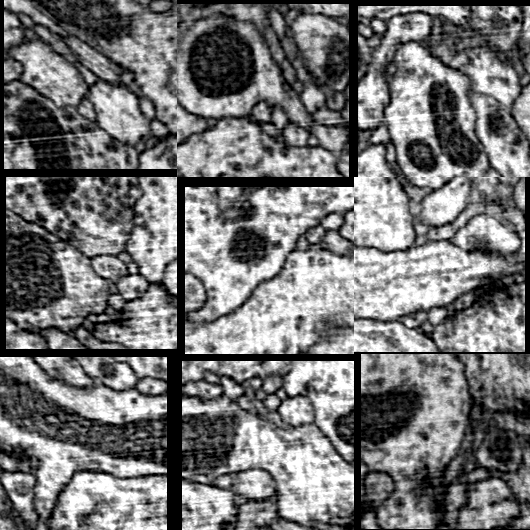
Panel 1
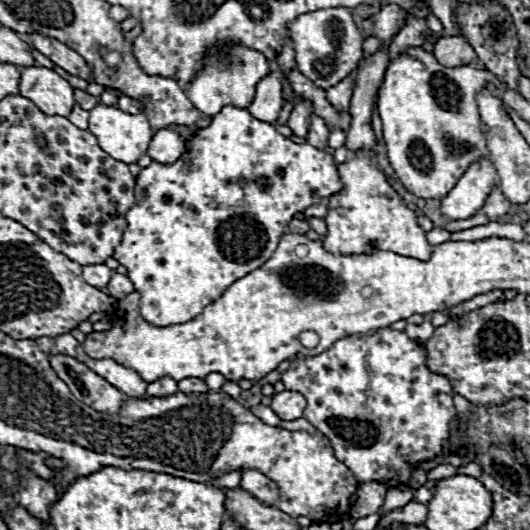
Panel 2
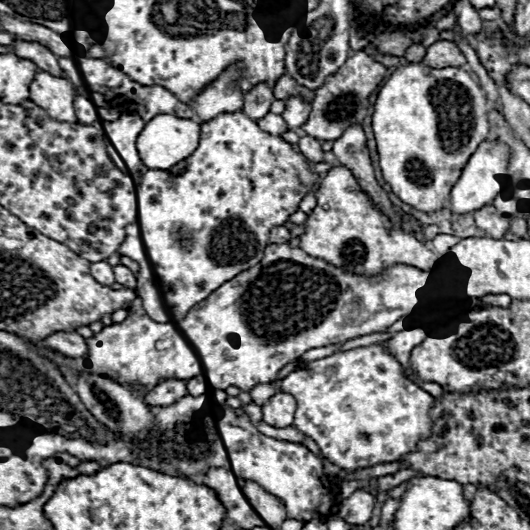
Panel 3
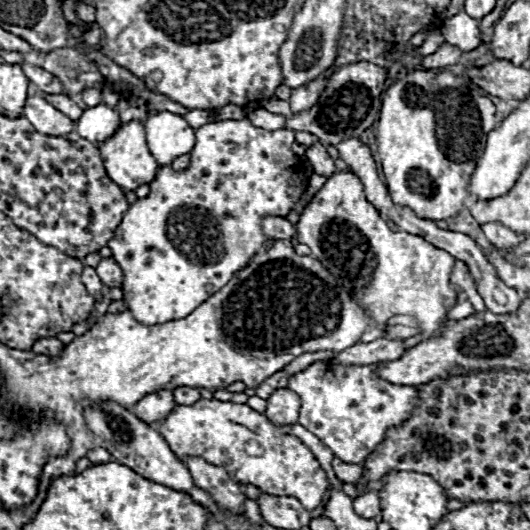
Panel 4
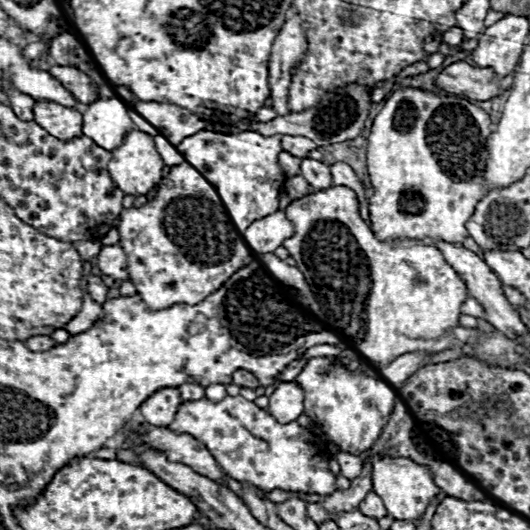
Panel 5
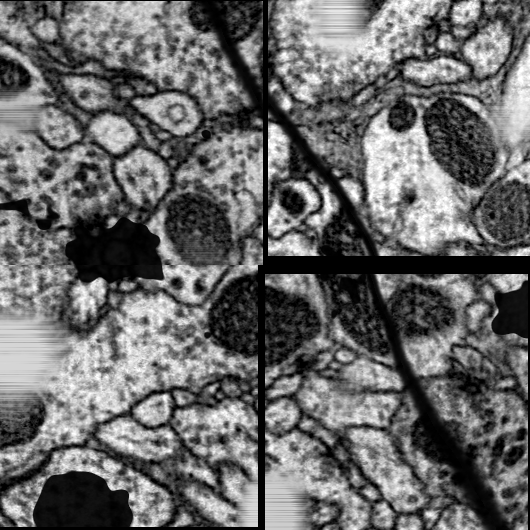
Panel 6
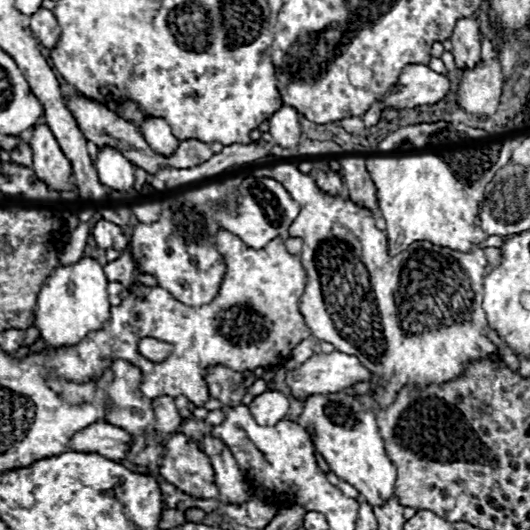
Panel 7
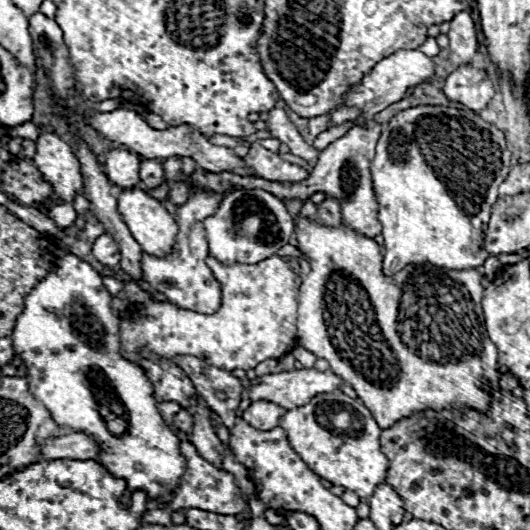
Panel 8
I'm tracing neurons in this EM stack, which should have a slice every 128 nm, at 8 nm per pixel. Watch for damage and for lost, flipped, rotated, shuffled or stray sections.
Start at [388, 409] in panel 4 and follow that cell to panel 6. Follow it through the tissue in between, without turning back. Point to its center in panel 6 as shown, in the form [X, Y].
[322, 396]

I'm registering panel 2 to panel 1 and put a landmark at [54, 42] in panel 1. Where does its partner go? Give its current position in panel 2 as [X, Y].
[50, 51]

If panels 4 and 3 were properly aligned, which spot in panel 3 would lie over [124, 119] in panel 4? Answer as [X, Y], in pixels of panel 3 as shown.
[117, 122]

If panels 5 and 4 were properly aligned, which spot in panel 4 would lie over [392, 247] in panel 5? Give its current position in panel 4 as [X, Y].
[399, 240]

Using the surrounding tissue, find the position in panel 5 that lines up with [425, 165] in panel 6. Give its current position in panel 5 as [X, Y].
[423, 177]

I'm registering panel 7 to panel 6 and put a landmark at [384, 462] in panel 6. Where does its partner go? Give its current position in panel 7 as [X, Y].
[366, 460]

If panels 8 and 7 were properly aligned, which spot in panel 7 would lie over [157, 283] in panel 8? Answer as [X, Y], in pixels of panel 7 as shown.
[156, 270]

